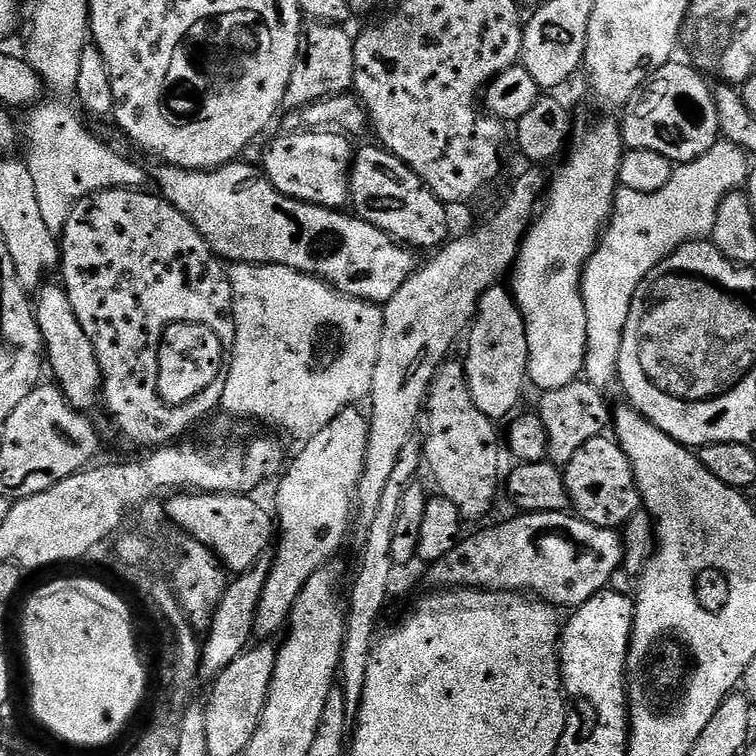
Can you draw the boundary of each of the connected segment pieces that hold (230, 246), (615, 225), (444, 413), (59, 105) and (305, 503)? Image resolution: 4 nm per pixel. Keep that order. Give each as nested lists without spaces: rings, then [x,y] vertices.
[[[240,162],[223,164],[222,167],[210,172],[191,172],[185,168],[175,168],[173,164],[161,163],[160,169],[157,170],[156,176],[154,172],[154,184],[156,182],[159,195],[165,200],[169,200],[182,214],[186,214],[189,222],[200,231],[202,238],[212,247],[213,252],[217,256],[228,262],[239,262],[242,264],[277,264],[278,266],[286,266],[293,268],[299,272],[304,272],[307,276],[319,276],[326,284],[331,284],[337,292],[344,293],[345,296],[352,296],[355,300],[369,300],[372,304],[385,305],[390,298],[394,298],[394,294],[402,286],[402,282],[406,282],[412,273],[418,267],[418,260],[415,260],[413,249],[395,241],[391,236],[387,236],[382,230],[378,230],[378,226],[374,226],[370,222],[361,220],[355,214],[349,214],[344,210],[333,210],[331,208],[323,208],[317,204],[307,204],[301,200],[292,200],[289,196],[284,196],[281,192],[277,192],[273,184],[268,183],[267,179],[252,180],[245,186],[240,179],[244,176],[244,168]]]
[[[720,138],[714,146],[710,146],[710,150],[706,150],[706,154],[702,154],[702,158],[673,167],[670,182],[666,182],[662,190],[654,194],[638,194],[638,190],[625,188],[617,191],[616,203],[612,206],[612,218],[600,237],[596,251],[586,262],[584,276],[580,279],[580,293],[584,299],[588,327],[588,354],[592,358],[601,356],[609,374],[615,373],[618,366],[624,327],[630,318],[630,302],[634,298],[634,290],[638,290],[642,278],[646,278],[646,274],[650,274],[650,270],[654,270],[654,266],[662,263],[671,252],[678,250],[683,244],[711,237],[720,200],[731,192],[743,189],[748,183],[748,160],[749,153],[739,144]]]
[[[452,363],[441,364],[428,387],[428,399],[422,413],[426,424],[428,420],[428,433],[422,436],[424,464],[436,483],[435,491],[454,502],[465,521],[480,520],[491,510],[496,491],[502,488],[502,436],[496,433],[494,421],[474,406],[463,363]]]
[[[44,100],[27,113],[28,160],[33,167],[44,166],[44,176],[42,172],[42,178],[36,181],[38,202],[46,228],[57,236],[63,233],[74,206],[82,198],[108,188],[144,188],[150,182],[149,173],[147,176],[138,165],[108,148],[82,125],[73,108],[64,100]]]
[[[356,406],[342,410],[342,414],[318,430],[318,434],[303,441],[299,445],[300,453],[293,460],[291,457],[275,485],[274,516],[278,521],[278,543],[254,618],[252,635],[257,641],[271,641],[271,636],[279,637],[285,631],[292,607],[298,602],[306,582],[310,582],[313,574],[331,561],[328,559],[343,546],[348,536],[356,487],[368,449],[368,418],[360,410]]]

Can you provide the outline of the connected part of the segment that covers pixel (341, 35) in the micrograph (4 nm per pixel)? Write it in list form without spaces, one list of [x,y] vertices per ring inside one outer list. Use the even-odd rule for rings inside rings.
[[[312,22],[303,29],[300,49],[286,86],[283,107],[303,110],[331,96],[343,96],[352,88],[354,78],[354,36],[340,26]]]

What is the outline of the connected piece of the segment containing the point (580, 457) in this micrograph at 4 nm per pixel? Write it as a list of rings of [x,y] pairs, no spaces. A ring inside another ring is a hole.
[[[607,435],[590,438],[590,442],[586,442],[586,446],[582,446],[582,450],[578,450],[578,454],[574,454],[574,458],[570,458],[570,462],[563,465],[562,471],[571,511],[581,520],[590,522],[594,526],[620,530],[630,518],[630,514],[641,511],[642,501],[632,463],[630,458],[626,458],[626,454],[615,439],[609,438]]]

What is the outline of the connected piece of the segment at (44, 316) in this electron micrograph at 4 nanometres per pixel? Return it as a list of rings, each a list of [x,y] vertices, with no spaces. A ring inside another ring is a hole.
[[[41,283],[34,296],[34,311],[38,330],[42,334],[46,364],[49,369],[52,367],[51,379],[71,402],[72,407],[88,414],[102,400],[102,373],[96,358],[96,347],[86,338],[78,322],[78,314],[74,314],[74,306],[70,306],[68,293],[59,283],[48,283]]]

